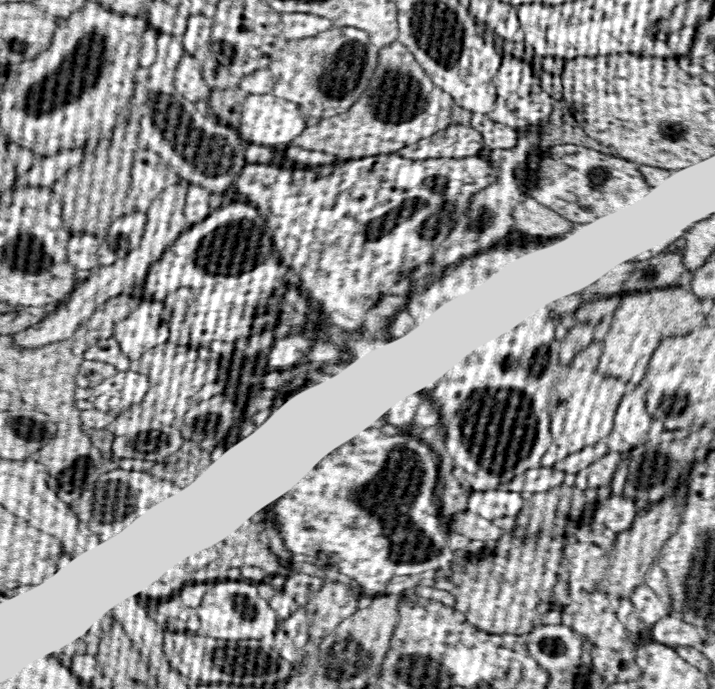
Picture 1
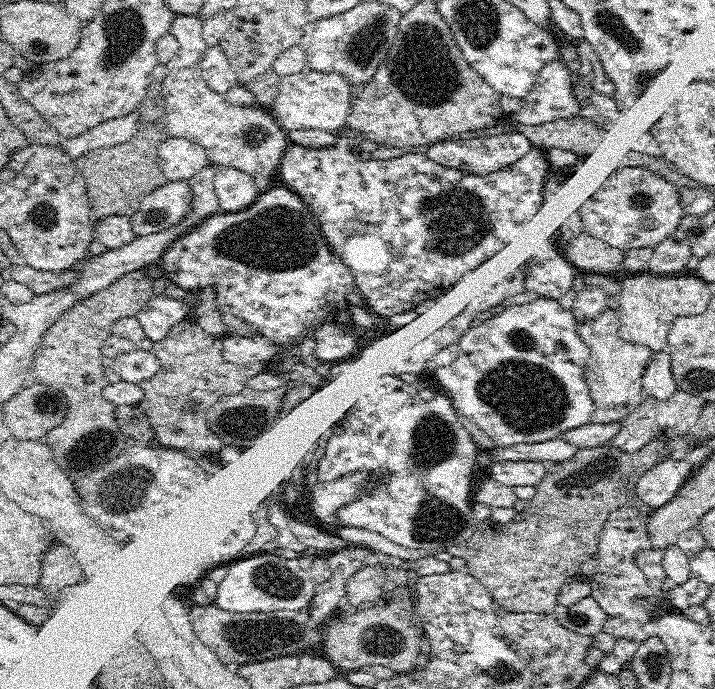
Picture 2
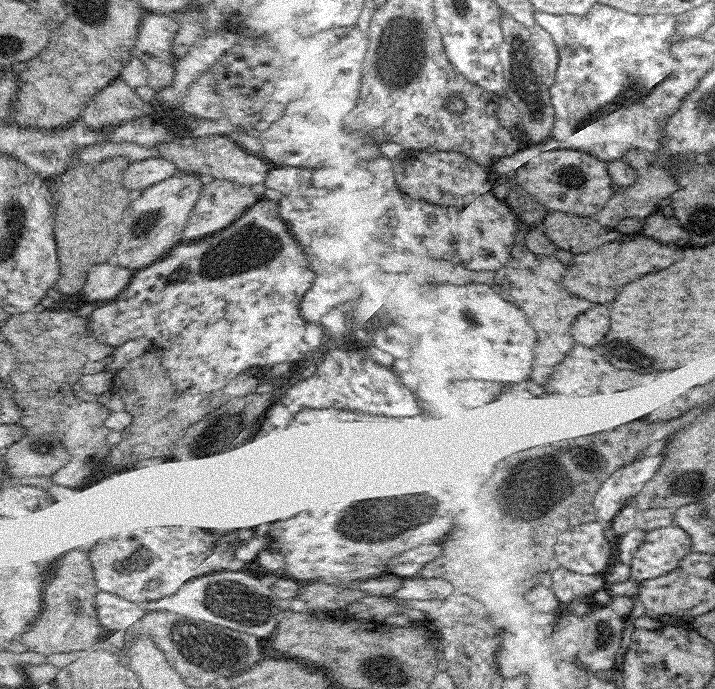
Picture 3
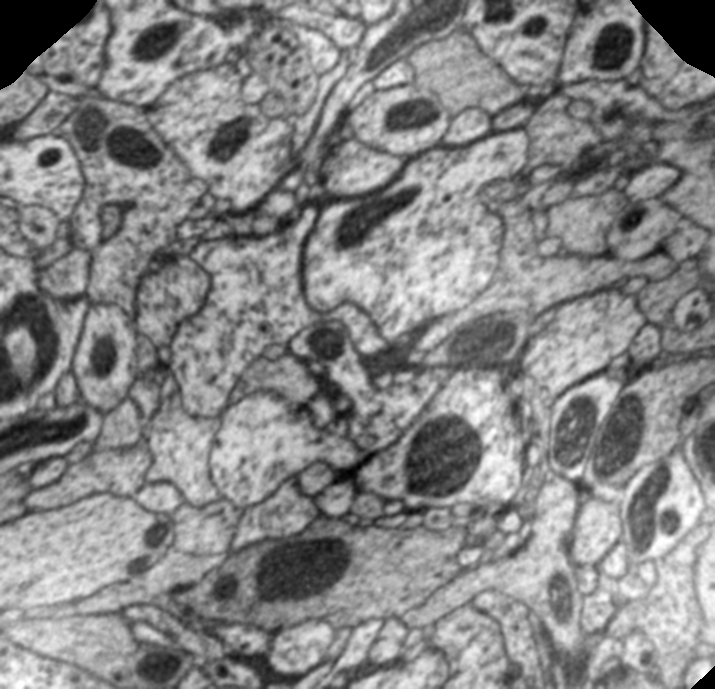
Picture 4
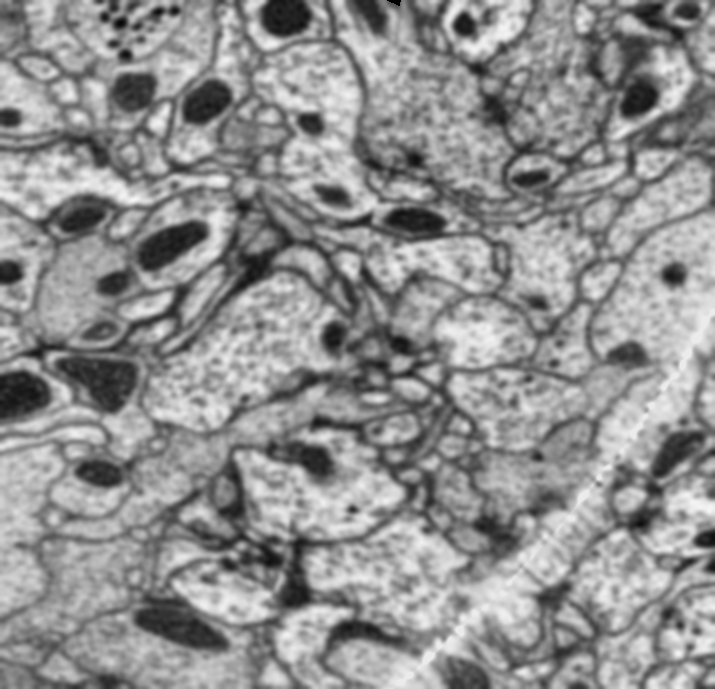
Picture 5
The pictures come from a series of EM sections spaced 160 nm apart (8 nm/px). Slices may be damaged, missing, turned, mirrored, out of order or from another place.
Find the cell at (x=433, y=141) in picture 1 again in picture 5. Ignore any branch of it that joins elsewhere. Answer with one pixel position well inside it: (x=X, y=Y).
(x=408, y=220)

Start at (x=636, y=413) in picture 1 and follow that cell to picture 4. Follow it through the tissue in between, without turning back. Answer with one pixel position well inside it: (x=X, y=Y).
(x=156, y=496)

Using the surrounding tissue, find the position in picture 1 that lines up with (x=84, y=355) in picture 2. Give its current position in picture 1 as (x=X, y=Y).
(x=65, y=387)

